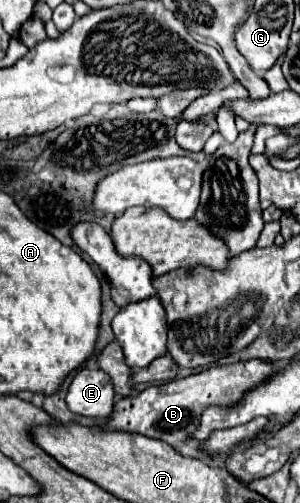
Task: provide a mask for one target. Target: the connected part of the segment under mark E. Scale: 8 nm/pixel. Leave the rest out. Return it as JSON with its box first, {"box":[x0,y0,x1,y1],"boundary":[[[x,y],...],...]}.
{"box":[66,368,114,418],"boundary":[[[80,368],[68,386],[66,404],[74,414],[106,418],[114,406],[110,376],[100,368]]]}

